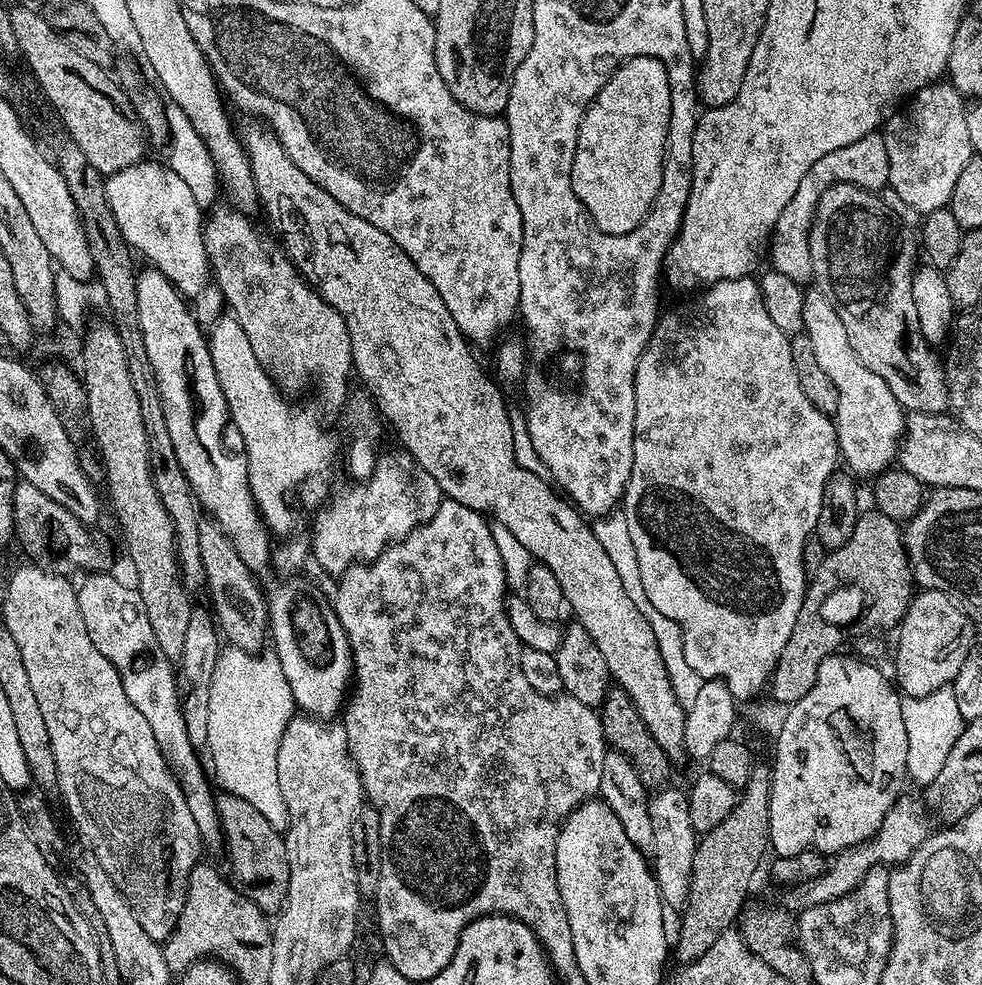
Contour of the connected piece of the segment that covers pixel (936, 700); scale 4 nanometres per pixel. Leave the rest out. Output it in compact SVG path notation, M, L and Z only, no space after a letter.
M951 687L940 688L934 694L926 694L922 698L904 696L900 702L902 710L902 722L906 722L906 738L908 749L906 750L906 770L908 780L911 783L927 786L938 778L938 770L946 762L946 754L954 750L954 742L964 732L966 721L962 714L958 714L958 702Z

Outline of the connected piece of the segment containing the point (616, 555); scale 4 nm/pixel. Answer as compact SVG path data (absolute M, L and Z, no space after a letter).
M609 514L595 521L596 537L602 542L602 550L610 554L610 562L614 562L614 570L618 570L618 578L622 578L622 586L626 586L626 594L630 594L630 602L642 610L646 622L650 622L650 630L654 630L654 638L658 638L658 650L662 650L662 662L666 662L666 674L670 674L670 686L682 707L688 709L702 690L704 681L686 662L686 650L682 646L680 628L666 614L658 614L654 610L650 598L646 598L646 590L642 590L642 574L638 574L638 554L634 554L634 542L630 539L630 530L626 530L623 515Z

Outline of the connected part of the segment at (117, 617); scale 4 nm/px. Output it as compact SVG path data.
M105 571L105 572L93 572L91 574L85 575L83 577L84 581L82 581L81 584L78 584L78 587L76 588L76 597L78 598L78 610L82 610L82 622L86 622L86 630L90 634L90 642L94 642L94 646L98 646L98 650L102 654L102 658L110 658L110 662L114 666L114 670L118 670L118 678L122 678L122 690L126 690L126 698L130 698L130 702L134 702L134 706L138 710L138 714L142 714L142 718L146 718L146 722L150 722L150 730L154 730L154 742L158 742L158 746L160 747L160 753L163 754L164 759L168 761L172 771L175 772L176 779L179 780L181 783L180 789L182 790L182 794L186 798L186 806L190 806L190 814L194 814L194 823L196 823L198 826L198 834L200 835L201 845L203 845L203 847L205 849L208 849L208 848L217 848L217 850L223 849L224 835L222 834L222 822L218 818L218 810L216 809L217 793L215 791L212 792L212 788L214 789L213 781L210 779L209 773L206 771L206 768L205 768L206 773L204 773L204 768L202 765L200 765L200 756L198 753L196 753L196 752L199 752L197 745L194 745L190 742L190 736L188 734L188 731L186 730L186 722L184 721L184 711L182 709L182 694L181 694L181 691L179 689L178 689L178 691L176 690L176 684L177 684L177 688L178 688L178 672L177 672L177 669L174 667L173 661L162 650L162 646L158 646L158 638L154 638L154 630L152 629L152 627L150 627L150 618L146 618L146 606L142 602L142 594L140 593L139 588L137 588L135 586L129 586L129 588L127 588L127 586L124 585L122 581L115 580L115 578L112 576L114 576L114 575L109 574L107 571Z

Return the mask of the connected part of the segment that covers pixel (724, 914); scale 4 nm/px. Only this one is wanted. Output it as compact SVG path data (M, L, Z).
M760 762L753 763L752 773L750 778L744 783L742 791L739 793L734 810L730 810L730 814L726 814L726 818L718 826L714 826L714 830L703 833L702 839L696 845L696 853L694 854L694 866L690 874L690 894L688 901L685 902L682 909L684 917L680 920L680 933L675 933L674 936L674 960L677 960L677 965L683 966L689 964L692 960L697 960L702 954L706 954L706 950L710 950L710 946L714 946L714 942L718 942L718 938L724 932L729 931L739 921L745 907L746 901L744 899L748 896L748 887L752 884L752 879L756 876L756 871L760 868L760 863L764 860L764 851L767 853L770 848L770 841L768 839L768 827L770 826L770 790L772 789L772 770L767 763L760 764Z

